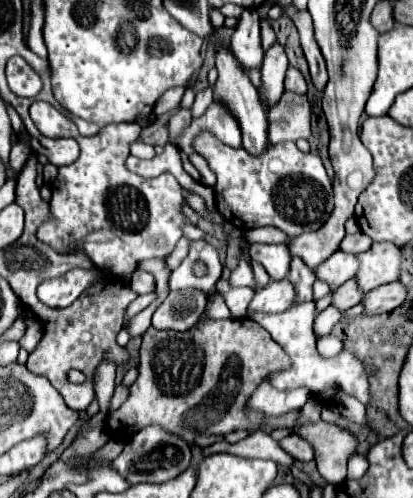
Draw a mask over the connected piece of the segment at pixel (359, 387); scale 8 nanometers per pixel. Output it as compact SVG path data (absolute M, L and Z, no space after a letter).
M291 306L289 310L281 312L281 314L271 314L271 316L253 316L255 322L259 322L269 334L271 338L285 350L285 354L291 360L291 368L281 370L281 372L273 372L269 374L269 382L277 388L277 390L293 390L293 388L301 388L305 386L313 396L321 396L323 392L331 390L331 396L325 396L327 404L339 402L341 394L353 396L359 402L363 402L365 406L371 402L371 390L369 390L369 380L367 380L367 372L363 362L347 348L343 348L337 356L333 358L323 358L317 352L315 346L315 334L313 334L313 320L315 320L315 306Z

